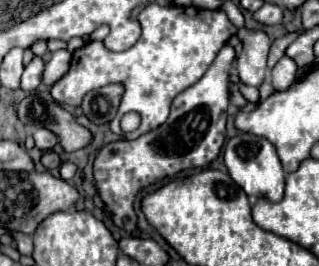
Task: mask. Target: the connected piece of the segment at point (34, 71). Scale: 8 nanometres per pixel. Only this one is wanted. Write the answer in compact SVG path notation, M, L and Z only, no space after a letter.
M34 56L34 60L24 68L22 74L22 90L32 92L38 88L38 84L42 82L42 72L44 72L44 60L40 56Z

